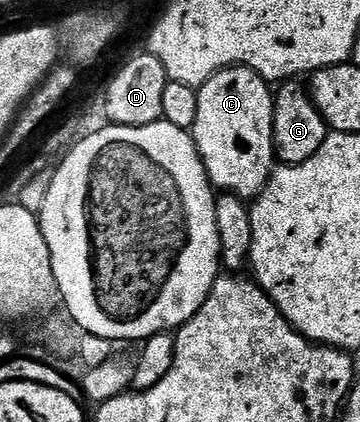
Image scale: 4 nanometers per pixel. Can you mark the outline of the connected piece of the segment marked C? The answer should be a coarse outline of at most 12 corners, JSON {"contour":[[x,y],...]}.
{"contour":[[250,67],[198,90],[191,132],[218,192],[252,201],[275,170],[273,96]]}

